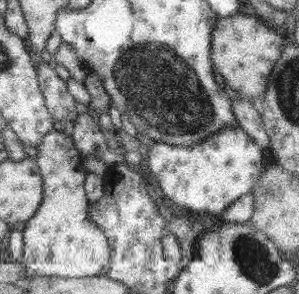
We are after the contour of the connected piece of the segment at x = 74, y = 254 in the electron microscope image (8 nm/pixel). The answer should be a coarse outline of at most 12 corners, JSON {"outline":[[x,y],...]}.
{"outline":[[53,130],[35,158],[41,208],[23,231],[36,275],[96,277],[112,246],[85,194],[85,161]]}

